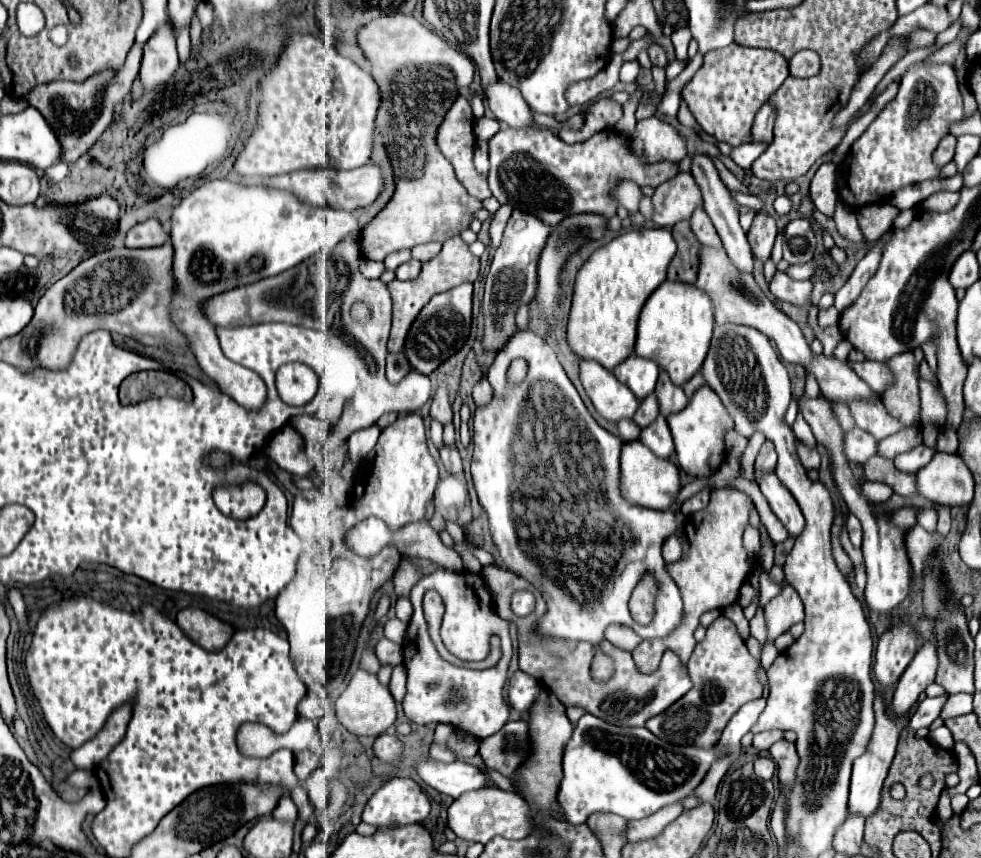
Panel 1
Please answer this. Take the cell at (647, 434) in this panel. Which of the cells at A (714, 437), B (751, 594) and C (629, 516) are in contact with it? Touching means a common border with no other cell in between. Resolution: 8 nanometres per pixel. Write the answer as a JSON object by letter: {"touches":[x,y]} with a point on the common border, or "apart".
{"A":{"touches":[670,434]},"B":"apart","C":"apart"}

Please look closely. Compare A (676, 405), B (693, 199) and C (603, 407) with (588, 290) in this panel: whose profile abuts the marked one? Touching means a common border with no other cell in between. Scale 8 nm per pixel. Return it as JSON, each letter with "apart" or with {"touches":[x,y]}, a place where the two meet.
{"A":"apart","B":{"touches":[660,227]},"C":{"touches":[598,362]}}

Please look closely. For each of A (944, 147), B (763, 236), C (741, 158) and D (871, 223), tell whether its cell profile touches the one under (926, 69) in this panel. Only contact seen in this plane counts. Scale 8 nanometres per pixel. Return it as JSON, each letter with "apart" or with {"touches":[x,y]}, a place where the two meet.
{"A":{"touches":[935,150]},"B":"apart","C":"apart","D":{"touches":[870,203]}}

